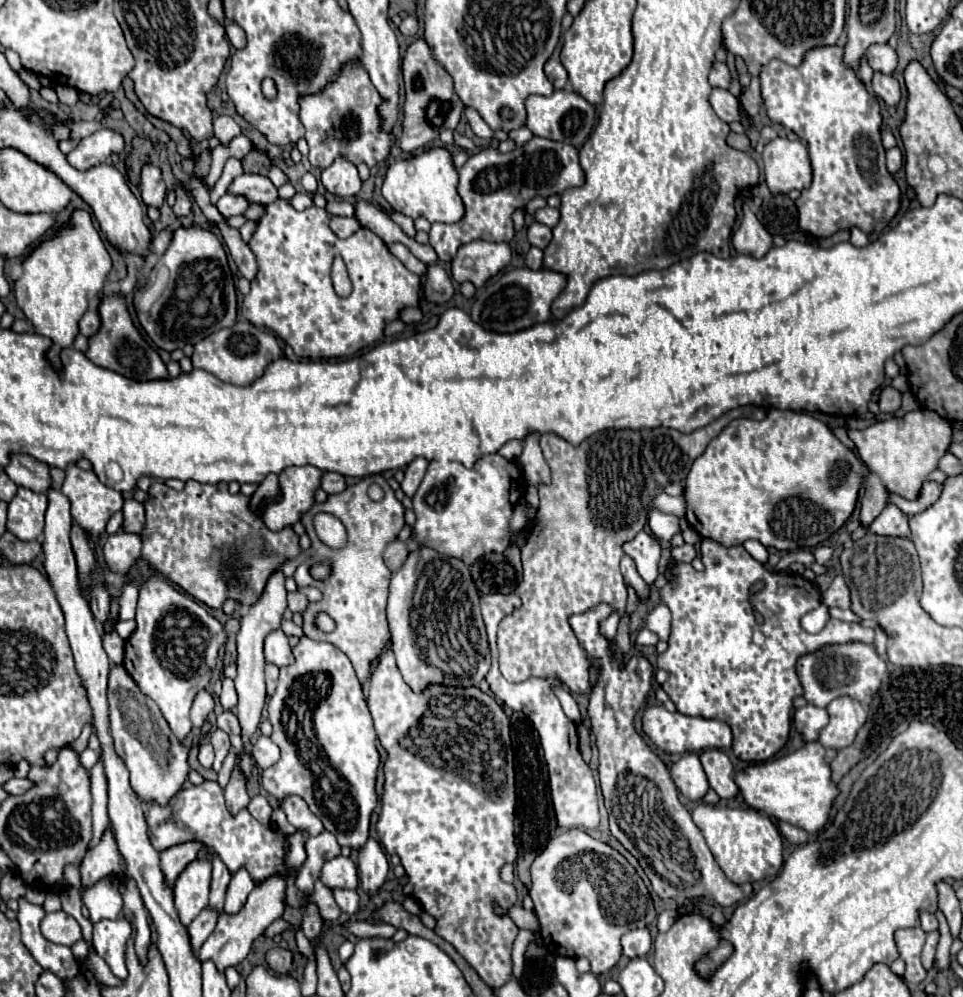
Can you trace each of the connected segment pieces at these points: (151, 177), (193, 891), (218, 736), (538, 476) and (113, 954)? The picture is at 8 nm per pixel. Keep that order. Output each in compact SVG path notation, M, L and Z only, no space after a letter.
M144 165L142 169L142 183L140 183L140 193L146 205L160 207L166 197L166 185L162 179L162 173L154 165Z
M196 859L174 885L174 907L184 927L188 927L202 909L210 893L210 861Z
M216 729L216 731L210 733L210 743L214 745L214 751L216 751L214 771L220 771L220 767L222 767L222 763L224 763L226 755L228 755L228 751L230 751L230 747L232 747L232 745L230 745L230 737L228 737L228 733Z
M536 431L528 433L524 437L524 451L518 459L518 467L530 485L540 485L540 483L550 481L550 469L542 457L538 439L540 439L540 433L536 433Z
M124 917L114 919L114 921L100 921L94 925L92 941L94 941L98 955L108 963L112 973L122 981L128 977L126 943L130 935L132 935L130 923Z

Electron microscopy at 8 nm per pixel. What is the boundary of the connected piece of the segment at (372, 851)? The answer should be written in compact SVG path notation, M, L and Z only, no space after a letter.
M368 839L368 843L358 853L358 875L362 889L374 897L378 889L382 887L386 875L388 875L388 859L380 845L374 839Z

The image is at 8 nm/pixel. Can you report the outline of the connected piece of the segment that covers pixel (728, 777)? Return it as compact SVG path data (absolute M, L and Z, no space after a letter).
M720 749L702 751L700 761L702 761L704 771L708 775L710 787L722 799L732 799L738 795L738 785L734 783L734 767L724 751L720 751Z

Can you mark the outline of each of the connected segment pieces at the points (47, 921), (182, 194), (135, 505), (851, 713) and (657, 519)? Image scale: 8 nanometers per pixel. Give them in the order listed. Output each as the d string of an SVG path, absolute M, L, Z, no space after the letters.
M56 911L56 913L48 913L42 919L42 935L52 943L72 947L76 941L82 939L82 929L72 915L64 911Z
M182 185L176 187L176 203L174 203L172 211L176 217L186 217L192 211L192 199L190 199L186 187L182 187Z
M133 498L124 499L122 512L124 531L127 533L140 533L146 522L143 504Z
M848 695L834 699L828 707L830 721L818 741L828 749L844 749L854 743L856 733L866 723L866 709Z
M652 511L650 529L652 529L652 533L654 533L658 539L664 539L664 537L666 537L666 543L668 543L668 541L672 539L672 535L680 531L678 517L672 515L672 513L664 513L664 511L662 511L662 517L660 517L660 511Z

